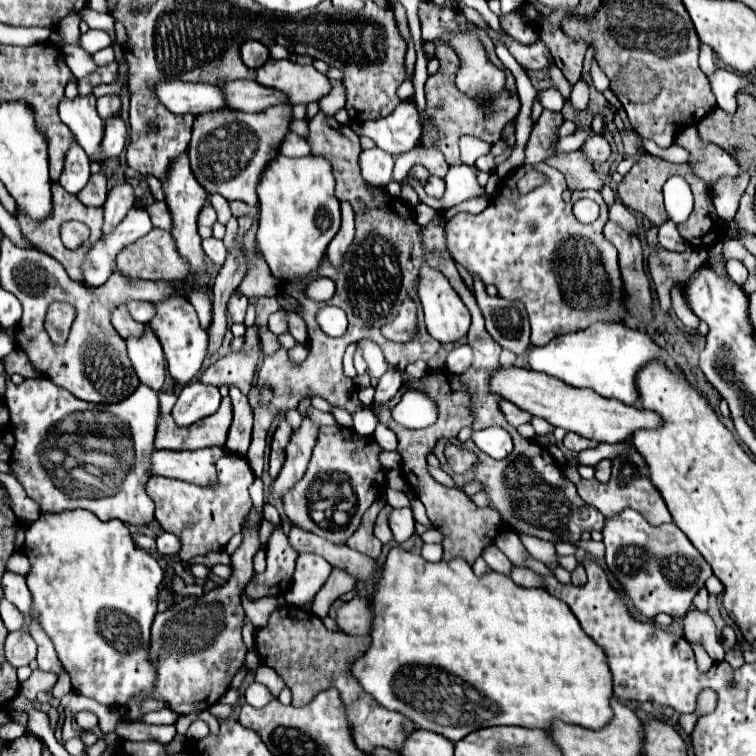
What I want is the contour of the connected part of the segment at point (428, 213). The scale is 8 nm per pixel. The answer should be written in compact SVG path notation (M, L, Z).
M422 202L414 206L414 220L416 220L420 226L428 224L428 222L434 218L434 214L436 214L436 210L430 208L430 206L426 206L426 204L422 204Z

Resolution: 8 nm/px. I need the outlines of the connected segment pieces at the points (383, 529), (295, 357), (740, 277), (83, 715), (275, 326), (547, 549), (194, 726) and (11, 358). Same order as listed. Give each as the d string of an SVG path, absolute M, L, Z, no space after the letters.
M386 504L386 506L380 510L378 518L376 518L374 534L378 536L378 540L380 540L382 544L392 542L392 532L390 532L390 528L388 528L388 516L390 516L390 512L392 512L392 506L390 506L390 504Z
M298 344L298 346L294 346L294 348L288 350L288 358L290 358L290 362L300 364L300 362L306 360L306 356L308 356L308 346L306 346L306 344Z
M728 260L728 262L726 262L726 270L728 270L728 276L730 276L738 286L742 286L744 280L748 278L748 270L746 270L744 264L738 262L738 260Z
M78 712L76 722L82 730L96 730L96 726L98 726L98 718L92 712Z
M279 310L276 313L272 314L272 324L269 320L269 328L271 329L272 333L279 336L281 334L287 333L287 317L284 310Z
M522 534L520 536L524 548L540 562L556 562L556 550L554 550L554 544L552 542L546 542L546 540L540 540L536 536L528 536L528 534Z
M196 719L188 728L186 738L188 740L199 740L209 734L209 726L205 721Z
M10 352L6 356L6 362L4 362L4 368L6 368L6 374L26 374L26 378L38 378L40 374L36 372L36 368L32 368L28 362L26 362L26 356L22 352Z

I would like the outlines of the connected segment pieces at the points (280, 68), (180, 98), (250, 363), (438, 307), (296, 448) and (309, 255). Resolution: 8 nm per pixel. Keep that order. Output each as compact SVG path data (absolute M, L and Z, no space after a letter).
M270 58L256 74L258 84L288 92L290 104L318 102L332 90L330 80L314 66L300 66L290 60Z
M164 80L156 84L156 94L160 102L174 114L204 114L226 110L224 92L214 84L188 84L182 80Z
M256 326L246 328L244 346L238 352L228 352L218 358L202 376L200 382L212 386L238 386L242 382L252 384L256 374L256 366L260 362L260 334Z
M424 264L422 272L420 272L418 296L420 296L422 308L424 308L428 334L432 338L436 338L442 344L454 344L454 342L460 342L466 336L468 326L470 326L470 312L468 312L468 308L464 306L460 296L454 292L454 288L448 284L448 280L440 272L430 268L428 264Z
M304 418L302 426L290 438L290 444L286 448L284 468L272 484L274 500L282 498L300 480L300 476L304 476L310 456L312 456L312 448L316 444L316 436L318 436L318 426L314 422L310 422L308 418Z
M278 156L258 184L260 228L258 248L272 274L280 280L300 280L316 272L326 254L326 246L340 230L340 202L334 196L334 174L328 160L320 156L286 158Z

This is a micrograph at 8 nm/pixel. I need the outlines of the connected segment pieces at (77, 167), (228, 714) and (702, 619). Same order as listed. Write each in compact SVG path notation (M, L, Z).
M72 142L70 150L66 152L64 170L62 170L58 182L66 192L78 194L86 186L88 178L90 178L90 158L78 146L78 142Z
M214 704L210 708L210 714L216 718L216 720L226 720L226 718L232 718L234 716L234 708L230 704Z
M694 608L684 616L684 638L690 644L700 642L714 662L724 660L722 640L716 632L716 626L714 626L712 618L706 612L700 612L700 610Z

